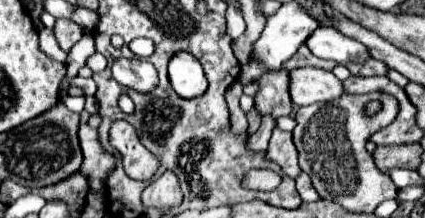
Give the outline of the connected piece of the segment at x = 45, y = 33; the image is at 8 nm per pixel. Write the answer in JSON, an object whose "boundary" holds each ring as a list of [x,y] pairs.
{"boundary":[[[49,28],[39,30],[39,48],[54,60],[66,63],[67,53],[59,48],[53,30],[49,30]]]}

